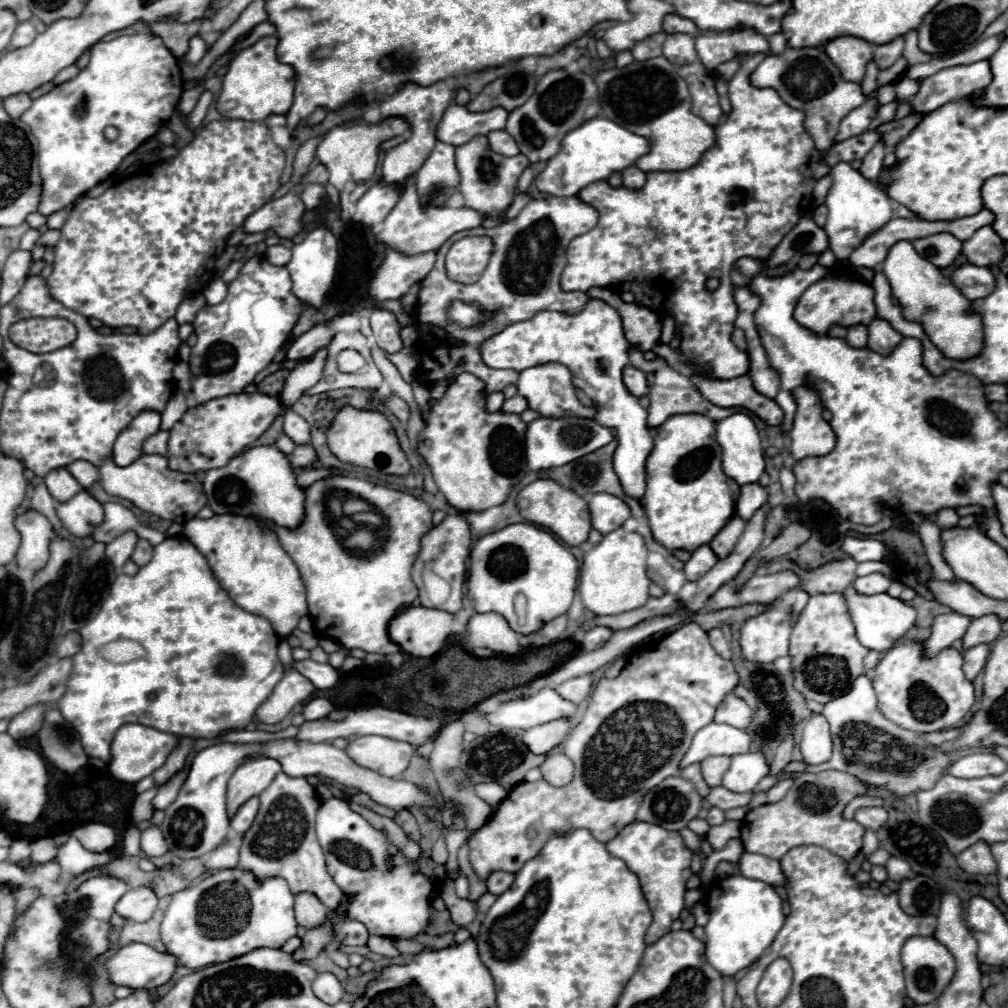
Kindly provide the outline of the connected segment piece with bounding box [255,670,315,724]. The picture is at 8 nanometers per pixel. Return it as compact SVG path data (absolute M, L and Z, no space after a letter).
M287 670L283 680L271 692L269 700L265 700L261 708L257 708L255 718L261 724L277 724L293 710L295 704L305 702L313 690L315 686L307 678L303 678L295 670Z

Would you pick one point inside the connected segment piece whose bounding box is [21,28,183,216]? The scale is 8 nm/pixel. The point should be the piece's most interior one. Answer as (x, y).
(133, 82)

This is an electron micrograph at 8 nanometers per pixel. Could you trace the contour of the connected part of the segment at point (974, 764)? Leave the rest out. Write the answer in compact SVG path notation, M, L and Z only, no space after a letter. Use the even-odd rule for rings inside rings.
M975 752L969 756L959 758L951 768L949 774L957 778L981 778L981 776L999 776L1007 770L1007 764L995 752Z

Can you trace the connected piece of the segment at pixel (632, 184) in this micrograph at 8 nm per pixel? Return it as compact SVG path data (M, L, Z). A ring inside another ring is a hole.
M629 166L621 172L623 176L623 186L625 188L633 188L633 190L641 190L645 184L645 174L637 168L637 166Z

